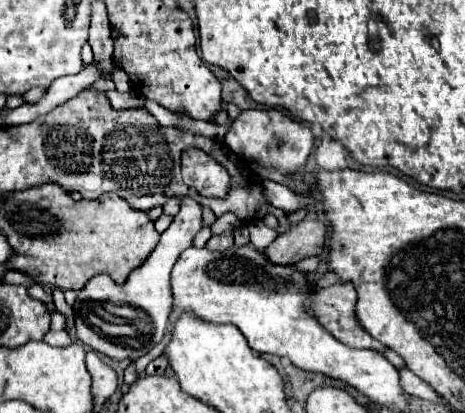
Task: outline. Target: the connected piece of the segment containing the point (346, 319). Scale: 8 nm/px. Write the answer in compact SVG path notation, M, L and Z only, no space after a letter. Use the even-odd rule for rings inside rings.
M340 282L328 288L314 290L306 302L306 308L336 340L352 348L372 348L384 352L386 346L382 346L378 340L372 340L372 336L358 326L354 306L356 306L354 286Z

